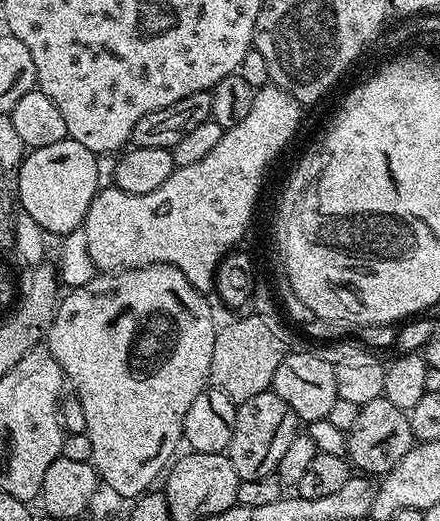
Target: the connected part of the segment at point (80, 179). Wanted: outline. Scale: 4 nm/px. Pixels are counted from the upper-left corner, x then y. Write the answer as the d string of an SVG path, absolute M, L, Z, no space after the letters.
M68 137L57 140L57 144L49 144L46 148L31 150L17 167L17 173L19 173L19 198L17 194L17 202L19 206L23 205L20 206L22 213L33 216L35 223L42 226L47 232L60 229L59 231L62 231L63 234L68 234L80 229L83 217L89 212L89 204L101 189L99 162L100 159L92 150L85 148L85 144L77 144L77 140Z

